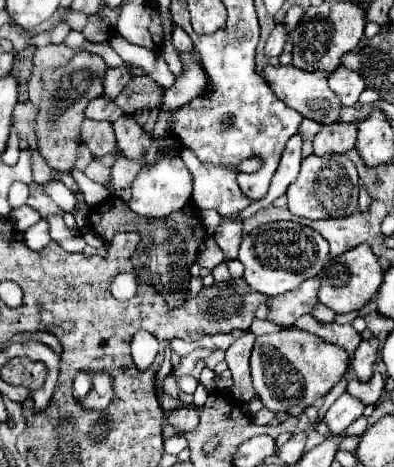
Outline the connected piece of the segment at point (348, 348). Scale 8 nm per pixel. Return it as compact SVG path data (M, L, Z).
M305 314L305 316L297 318L293 326L299 328L299 330L309 330L309 332L317 334L319 338L323 338L325 342L341 346L349 356L353 356L355 348L361 342L361 334L355 332L355 328L351 324L345 324L345 326L339 326L335 322L333 324L321 324L321 322L313 320L311 314Z

